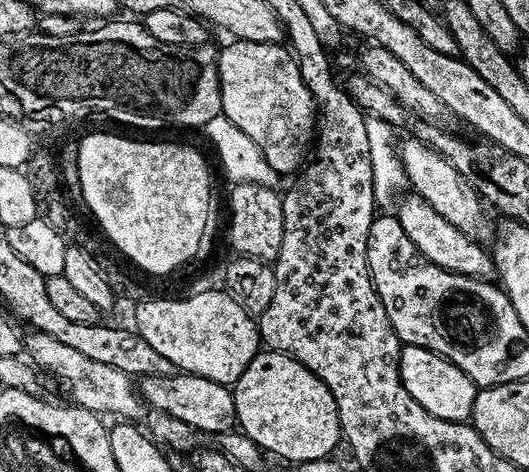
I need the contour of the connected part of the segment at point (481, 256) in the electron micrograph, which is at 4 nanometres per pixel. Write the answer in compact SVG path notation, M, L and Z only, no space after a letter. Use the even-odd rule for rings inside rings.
M411 193L398 208L398 217L406 236L434 264L446 268L452 274L465 274L471 278L492 280L497 277L496 263L493 255L484 251L485 247L475 238L462 233L450 220L446 220L441 213L436 212L428 202L423 200L417 193Z

